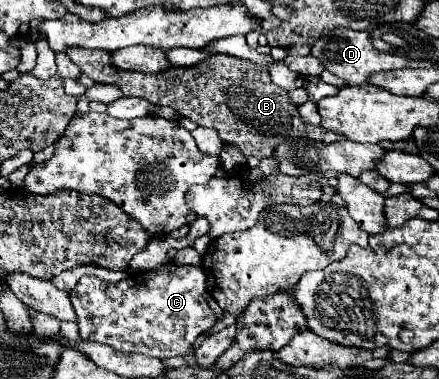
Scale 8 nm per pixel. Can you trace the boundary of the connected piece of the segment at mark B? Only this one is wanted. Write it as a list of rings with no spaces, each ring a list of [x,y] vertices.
[[[68,48],[68,56],[78,68],[82,68],[82,74],[90,76],[94,82],[116,84],[124,96],[138,96],[156,106],[170,106],[198,126],[214,128],[220,140],[228,146],[236,146],[246,160],[250,156],[260,160],[268,158],[272,156],[274,146],[294,138],[310,138],[326,144],[344,140],[342,134],[332,134],[322,130],[322,126],[306,124],[300,118],[298,106],[290,102],[288,90],[282,90],[272,82],[266,66],[230,54],[212,54],[194,66],[168,68],[160,74],[116,70],[110,64],[110,54],[100,50]]]

